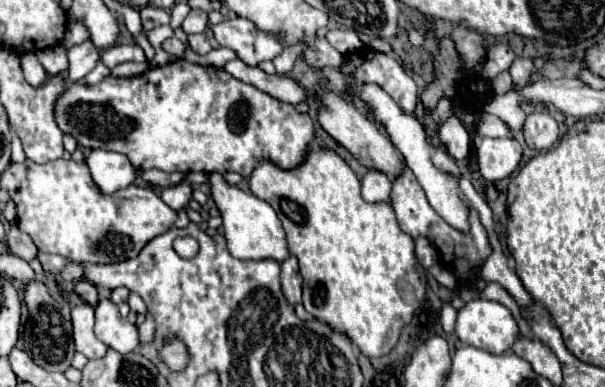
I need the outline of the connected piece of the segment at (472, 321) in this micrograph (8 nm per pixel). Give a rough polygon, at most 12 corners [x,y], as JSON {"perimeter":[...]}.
{"perimeter":[[475,298],[459,310],[461,344],[505,354],[519,326],[503,304]]}

